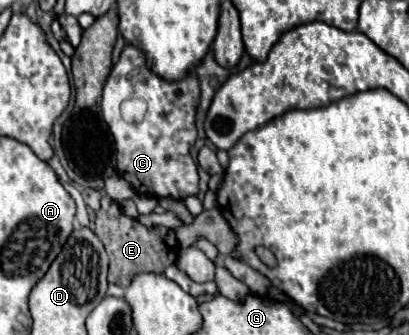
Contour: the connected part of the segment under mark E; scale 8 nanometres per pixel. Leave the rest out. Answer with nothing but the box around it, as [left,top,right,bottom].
[94,213,178,287]

